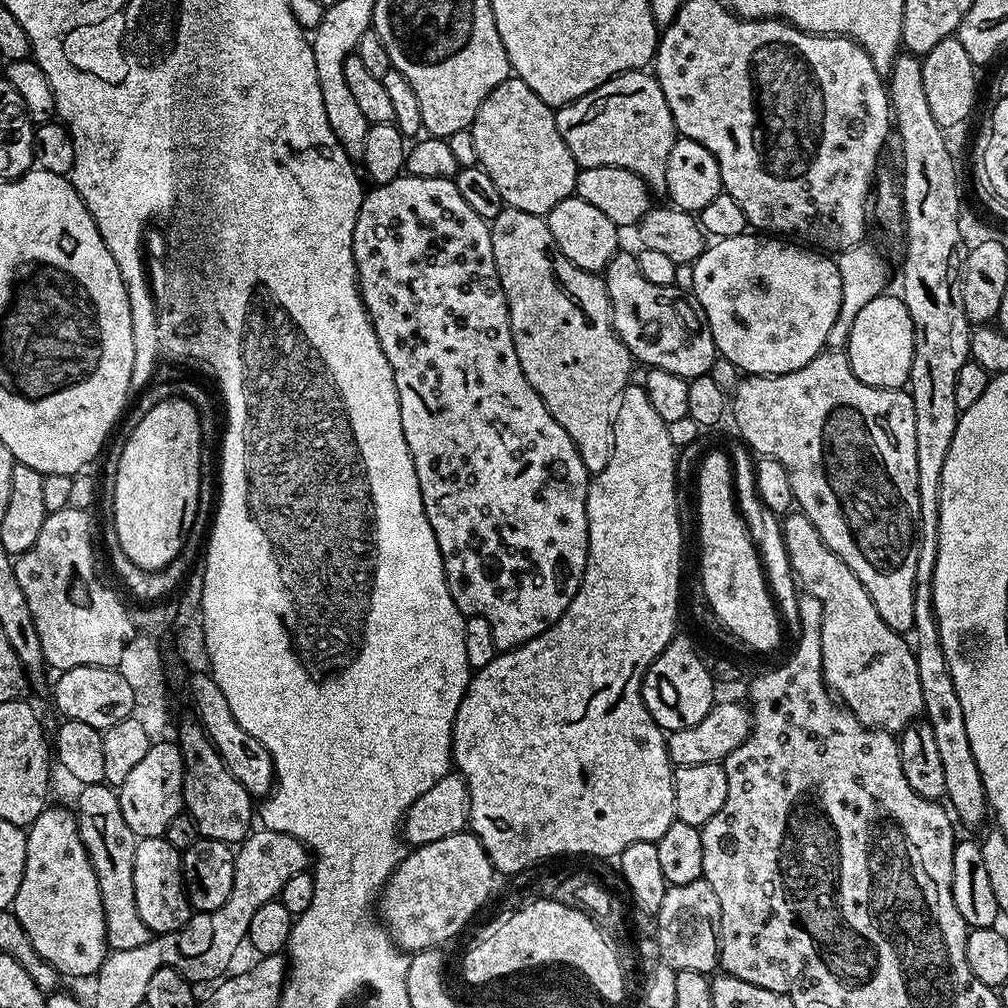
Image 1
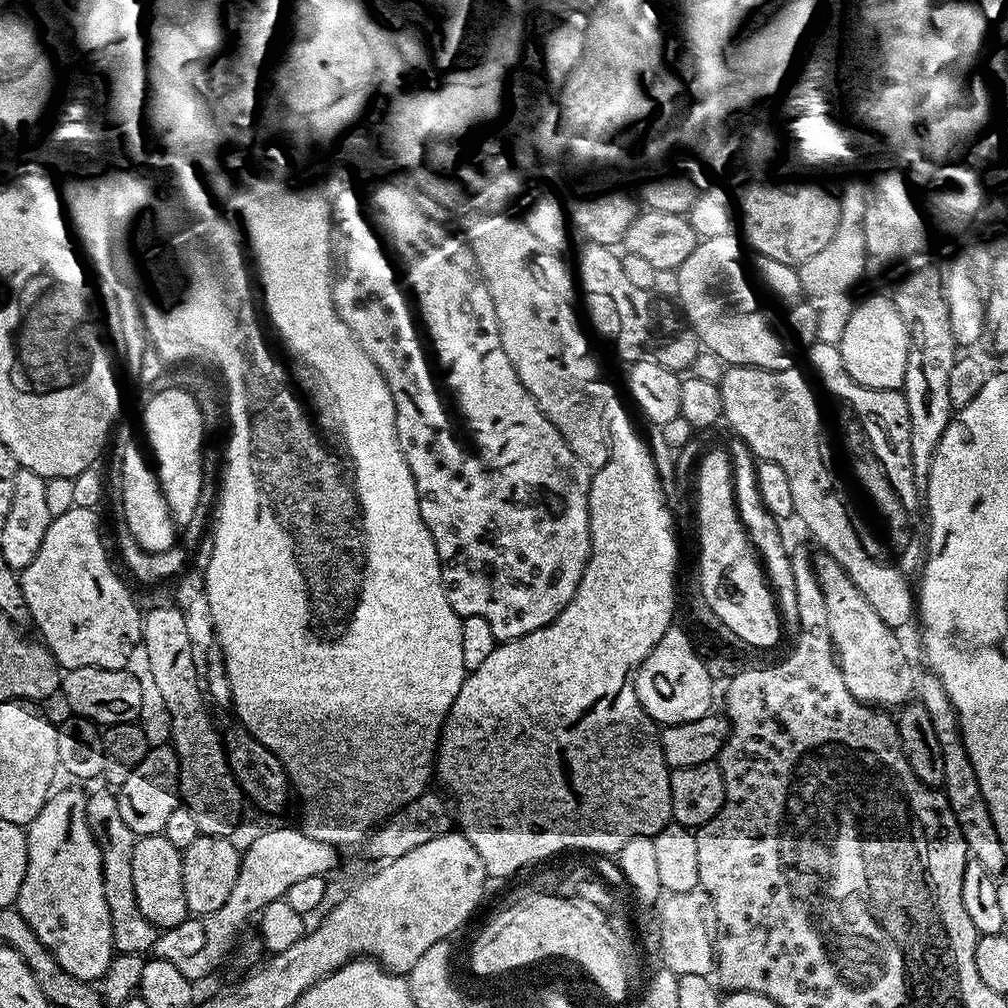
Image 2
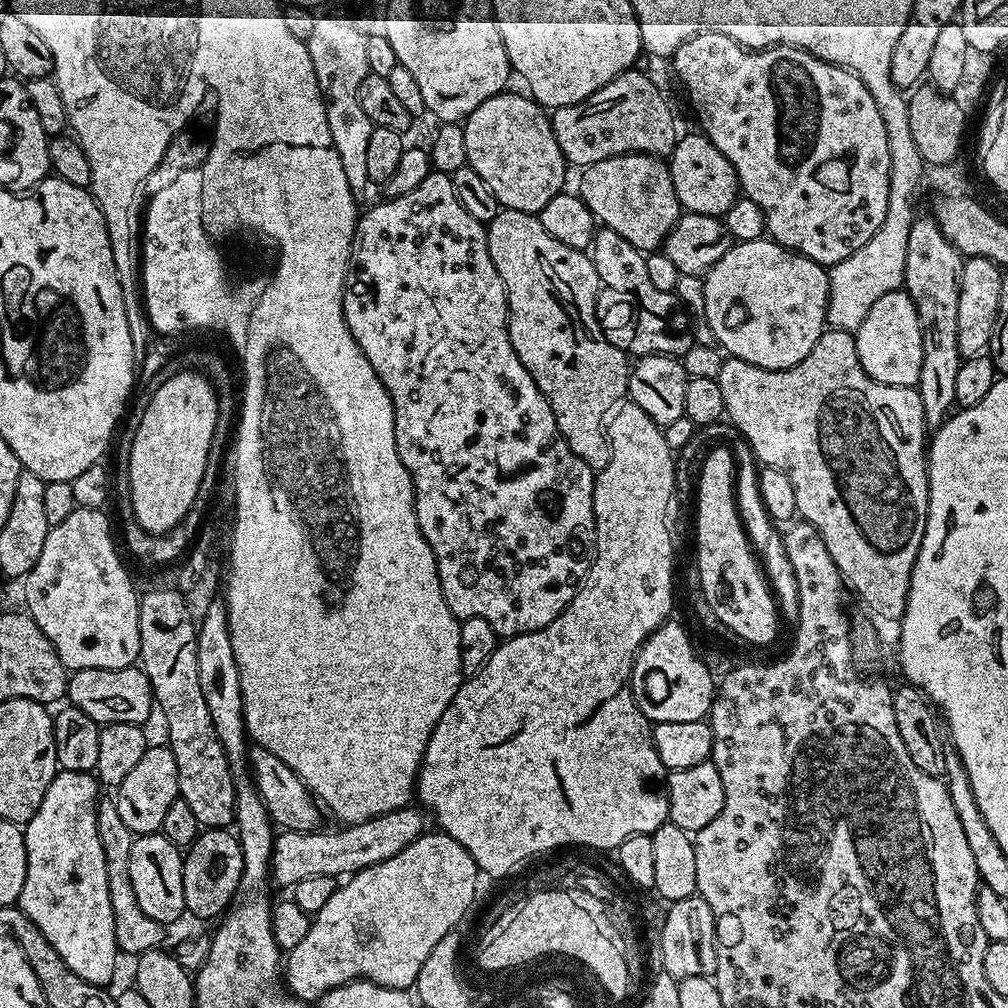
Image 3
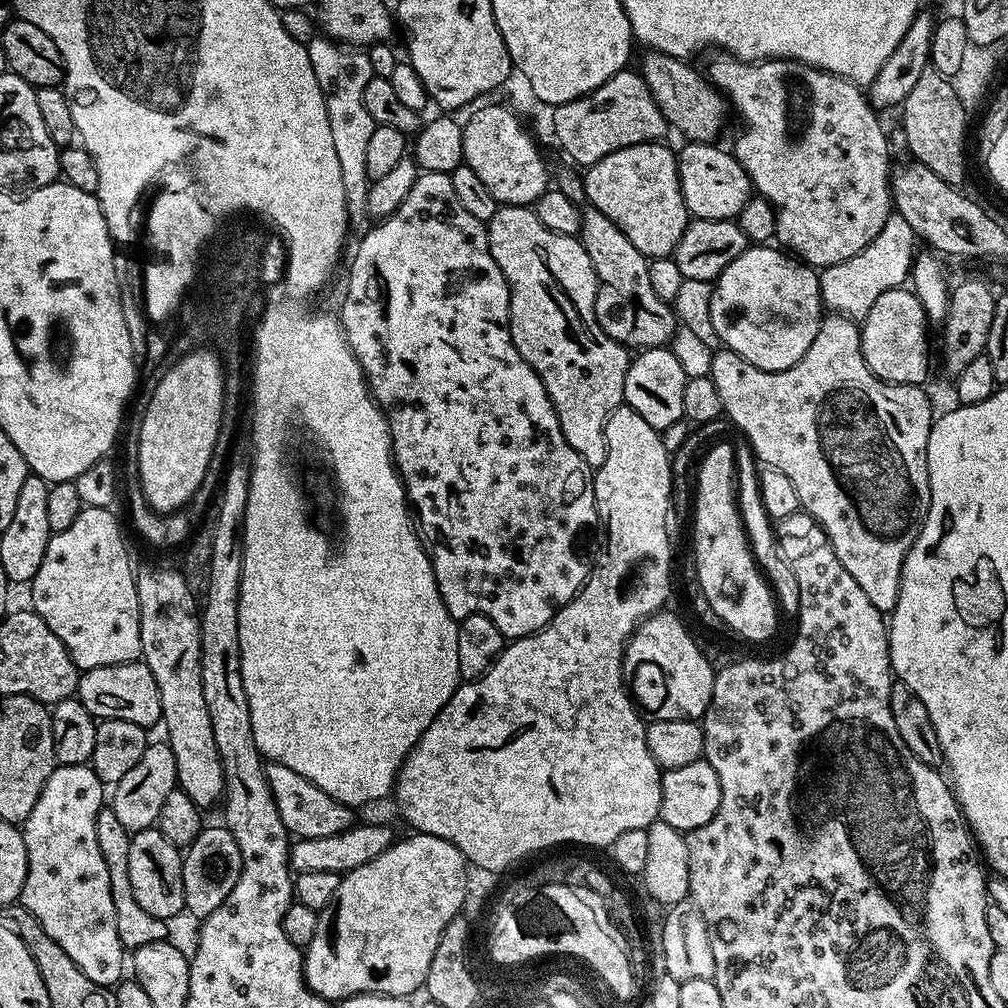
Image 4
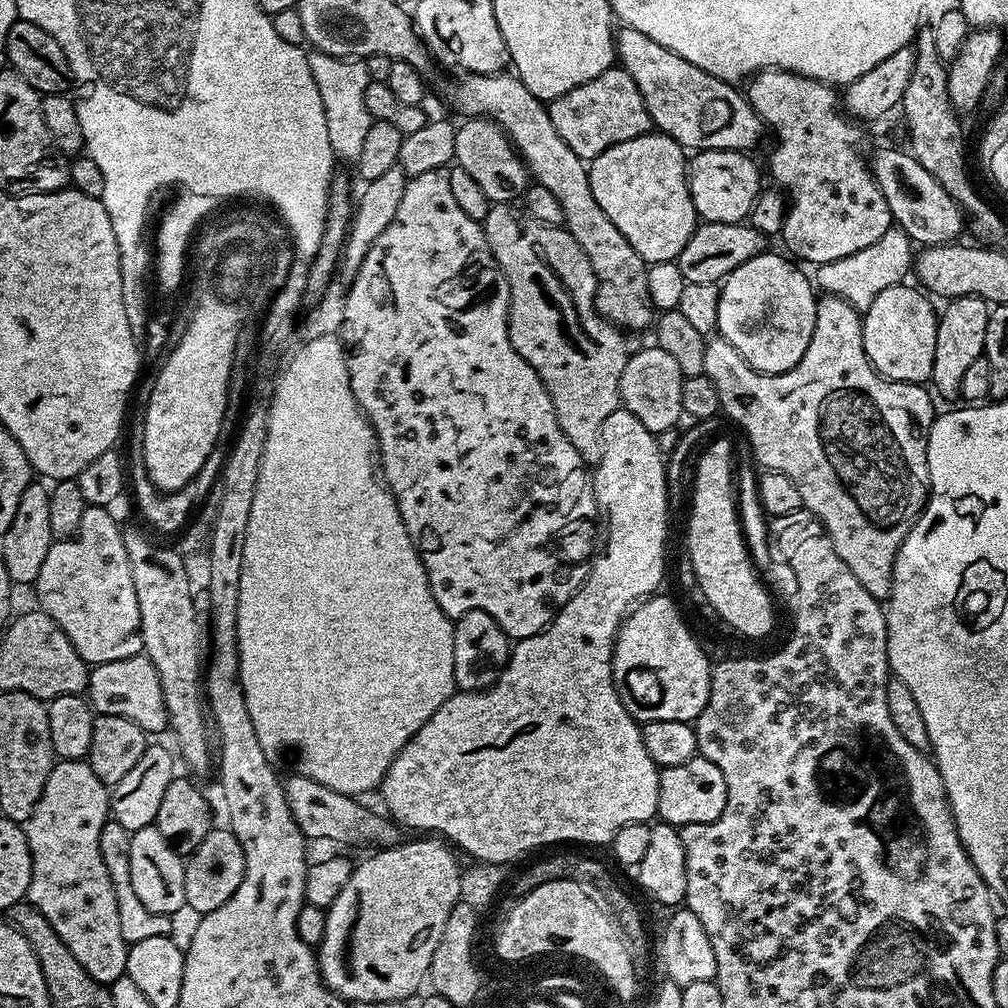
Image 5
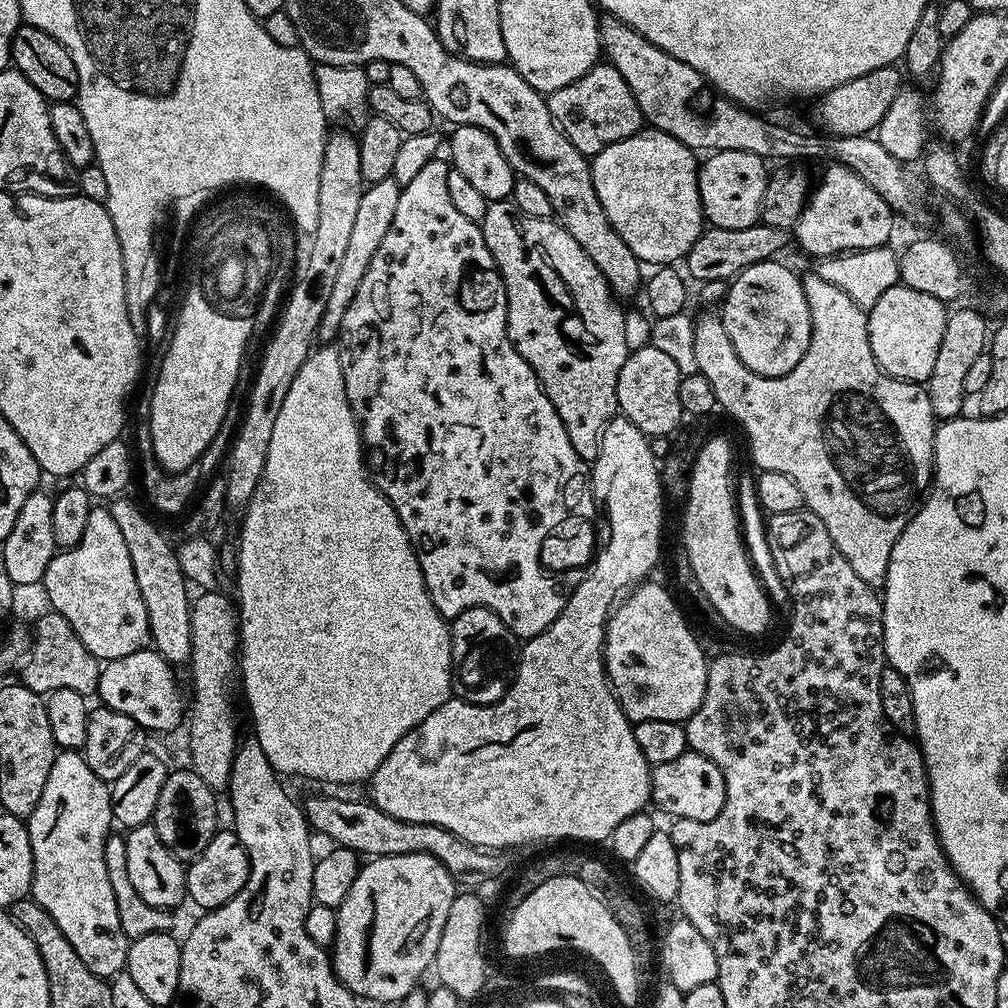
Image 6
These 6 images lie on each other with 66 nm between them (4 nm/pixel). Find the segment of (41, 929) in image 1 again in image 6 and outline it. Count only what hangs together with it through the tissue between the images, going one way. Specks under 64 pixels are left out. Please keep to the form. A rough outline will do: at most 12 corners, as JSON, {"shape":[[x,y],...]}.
{"shape":[[57,751],[26,823],[31,899],[95,976],[125,971],[109,785]]}

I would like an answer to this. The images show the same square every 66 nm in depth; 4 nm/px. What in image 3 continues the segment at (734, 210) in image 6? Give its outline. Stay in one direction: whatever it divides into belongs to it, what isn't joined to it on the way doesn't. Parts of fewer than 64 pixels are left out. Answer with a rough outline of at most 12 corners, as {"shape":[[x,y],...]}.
{"shape":[[703,134],[681,135],[668,169],[684,212],[723,217],[734,166]]}

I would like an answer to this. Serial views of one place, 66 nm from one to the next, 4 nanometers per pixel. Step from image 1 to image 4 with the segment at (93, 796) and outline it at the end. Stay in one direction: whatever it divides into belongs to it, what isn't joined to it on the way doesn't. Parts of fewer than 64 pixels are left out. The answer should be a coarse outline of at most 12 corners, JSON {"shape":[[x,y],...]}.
{"shape":[[111,806],[96,823],[98,848],[125,950],[168,940],[130,886],[130,842]]}

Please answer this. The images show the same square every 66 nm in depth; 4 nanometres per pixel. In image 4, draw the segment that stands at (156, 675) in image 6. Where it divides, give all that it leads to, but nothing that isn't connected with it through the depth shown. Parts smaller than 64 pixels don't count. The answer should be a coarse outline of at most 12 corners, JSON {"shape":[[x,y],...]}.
{"shape":[[139,659],[87,669],[76,696],[97,721],[161,723]]}

